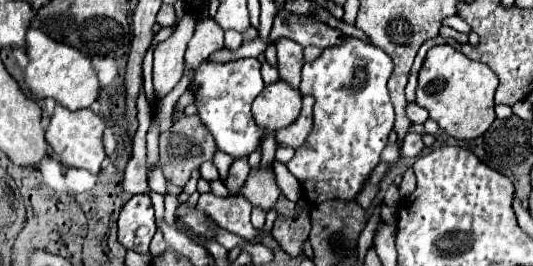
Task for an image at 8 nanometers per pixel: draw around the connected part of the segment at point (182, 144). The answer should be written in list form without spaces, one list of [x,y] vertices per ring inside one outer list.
[[[182,115],[168,131],[160,133],[160,167],[168,183],[176,187],[184,187],[190,179],[190,173],[200,167],[204,161],[210,161],[216,153],[214,137],[210,135],[208,127],[200,121],[198,115],[186,117]]]

